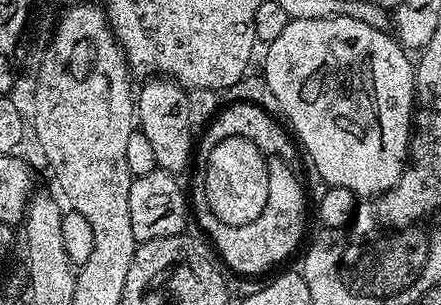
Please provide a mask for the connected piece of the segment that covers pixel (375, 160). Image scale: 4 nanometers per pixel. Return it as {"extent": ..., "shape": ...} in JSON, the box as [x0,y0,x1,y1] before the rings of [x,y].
{"extent":[264,16,416,198],"shape":[[[347,16],[304,18],[303,20],[290,20],[288,26],[284,26],[284,31],[271,44],[265,45],[264,51],[266,51],[266,84],[270,87],[275,102],[278,103],[279,109],[277,108],[277,111],[281,113],[285,123],[292,129],[297,143],[304,149],[309,163],[310,160],[314,163],[319,178],[324,182],[323,185],[352,190],[355,196],[359,198],[378,196],[382,192],[388,192],[392,186],[396,186],[396,182],[402,177],[402,171],[408,163],[412,117],[416,111],[416,97],[414,95],[415,65],[412,63],[406,49],[398,43],[397,39],[389,31],[373,28],[368,26],[368,22],[360,22],[356,18],[348,18]]]}

